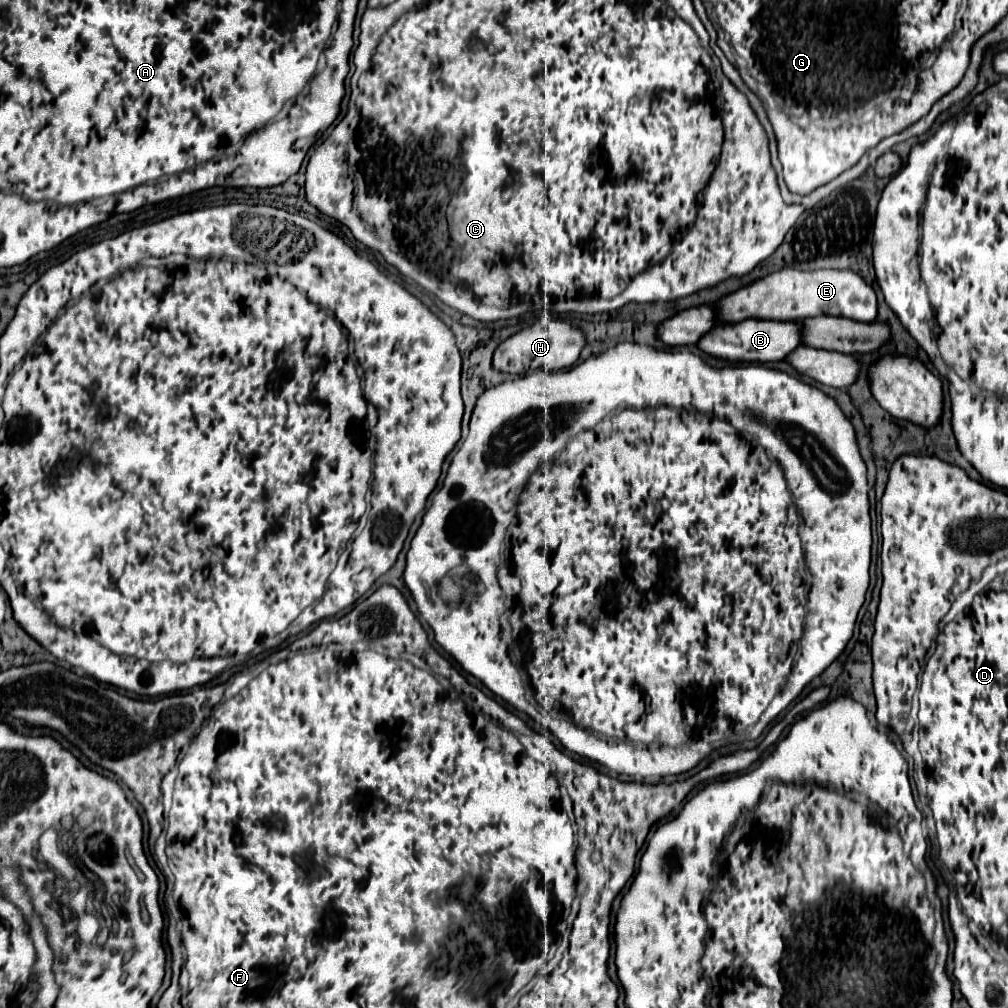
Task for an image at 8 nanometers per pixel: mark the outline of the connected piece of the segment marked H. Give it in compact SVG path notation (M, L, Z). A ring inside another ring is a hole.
M541 318L533 326L513 334L511 338L499 344L493 356L493 368L509 374L525 374L537 368L555 372L573 366L579 360L583 348L585 348L585 334L577 326L559 318Z

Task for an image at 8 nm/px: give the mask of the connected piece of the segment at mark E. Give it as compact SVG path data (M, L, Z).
M783 268L753 284L731 292L717 304L719 322L741 322L747 318L761 320L805 320L815 316L845 316L857 322L875 322L877 318L877 294L875 290L853 270L813 270L801 272Z

